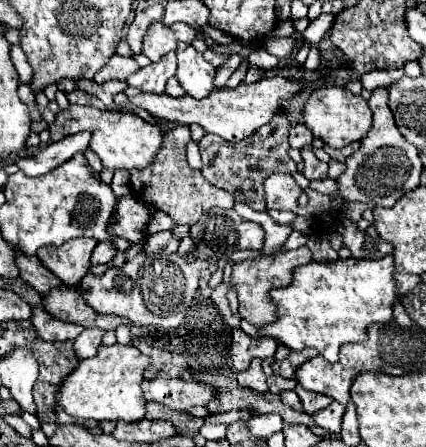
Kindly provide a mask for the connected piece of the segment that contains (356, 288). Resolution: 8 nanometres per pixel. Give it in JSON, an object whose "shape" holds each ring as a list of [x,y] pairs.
{"shape":[[[392,255],[382,259],[350,257],[334,265],[312,261],[294,271],[294,281],[288,287],[274,289],[270,295],[278,303],[278,319],[272,325],[260,327],[260,333],[278,339],[292,351],[312,347],[330,363],[336,363],[344,343],[366,341],[368,325],[394,321],[392,307],[398,303],[394,259]]]}

